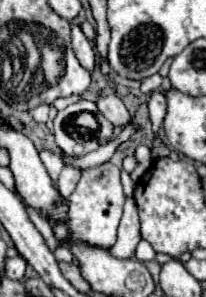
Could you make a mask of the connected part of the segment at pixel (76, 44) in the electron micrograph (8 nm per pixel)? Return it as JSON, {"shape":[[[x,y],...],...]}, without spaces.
{"shape":[[[72,25],[72,49],[74,49],[80,65],[92,73],[96,67],[96,55],[94,55],[92,43],[86,39],[86,35],[82,33],[82,29],[78,25]]]}

